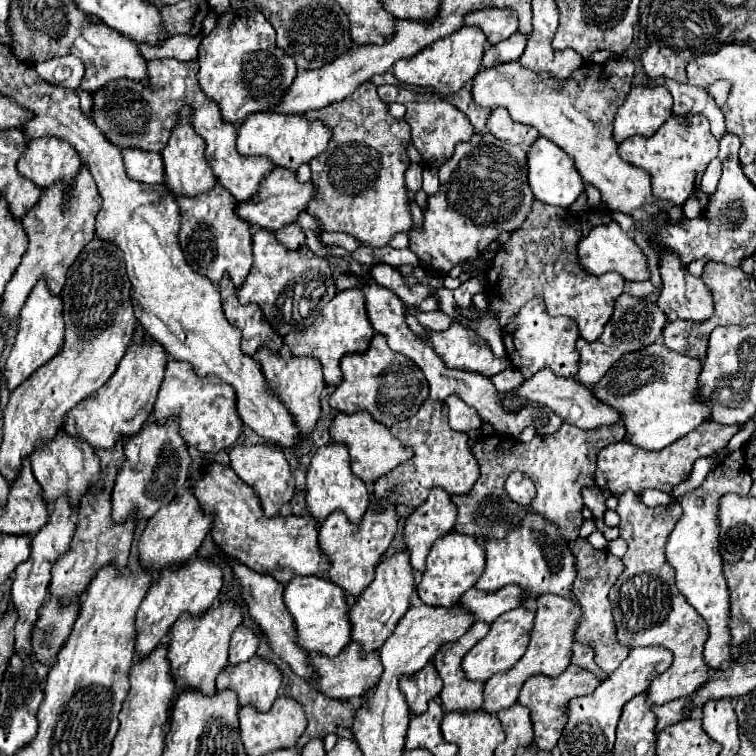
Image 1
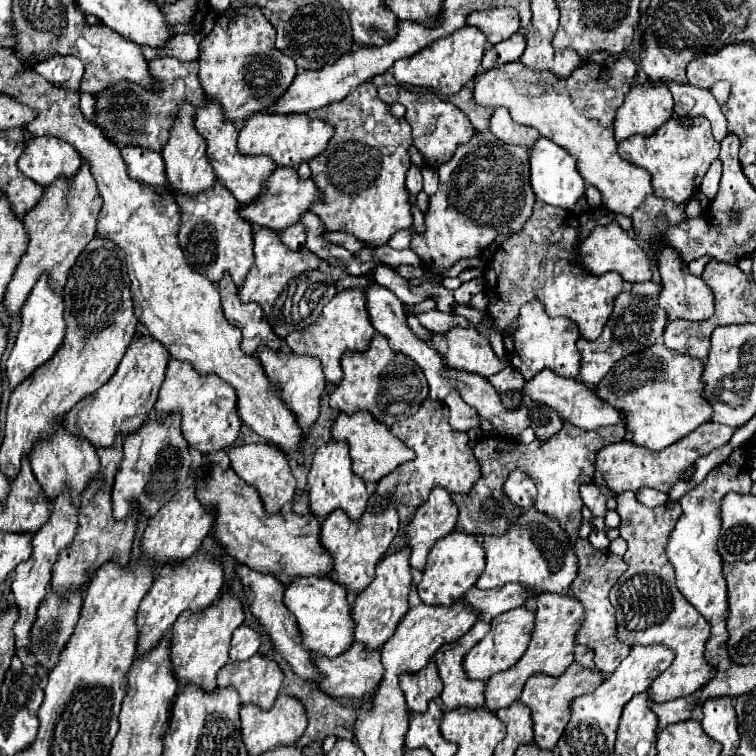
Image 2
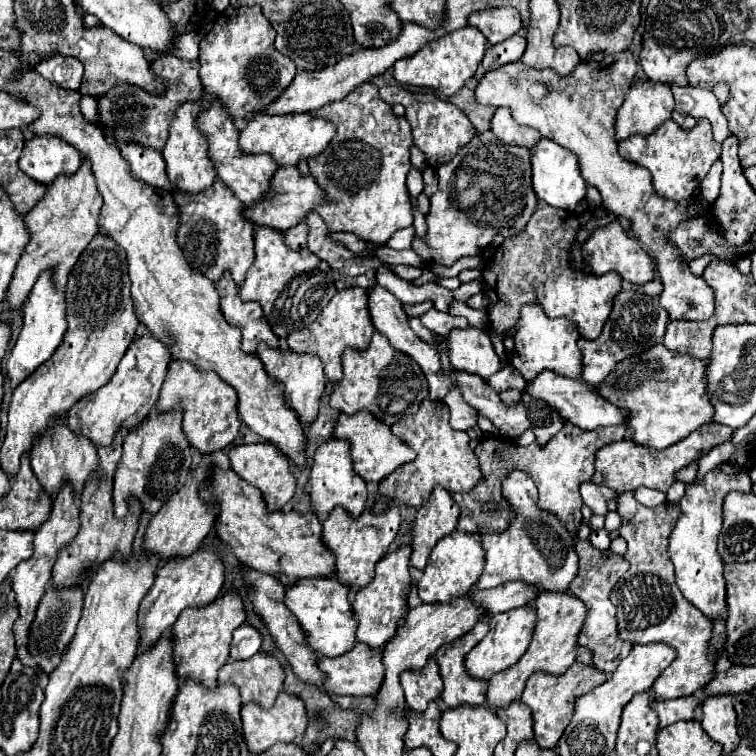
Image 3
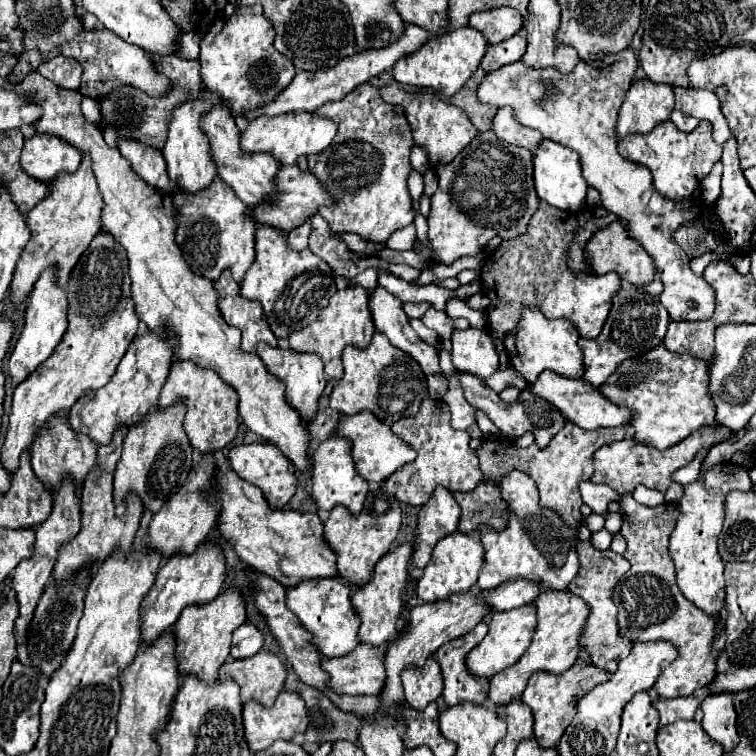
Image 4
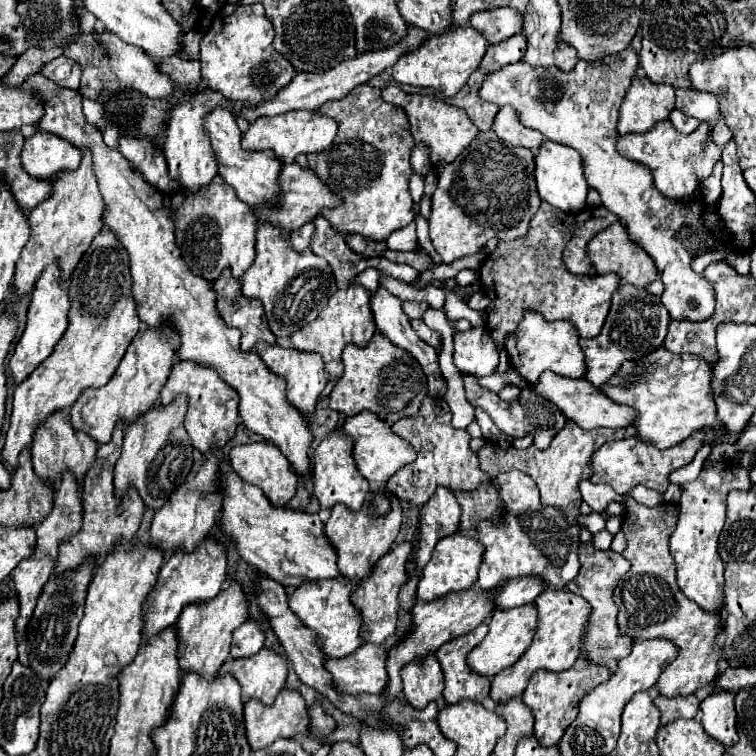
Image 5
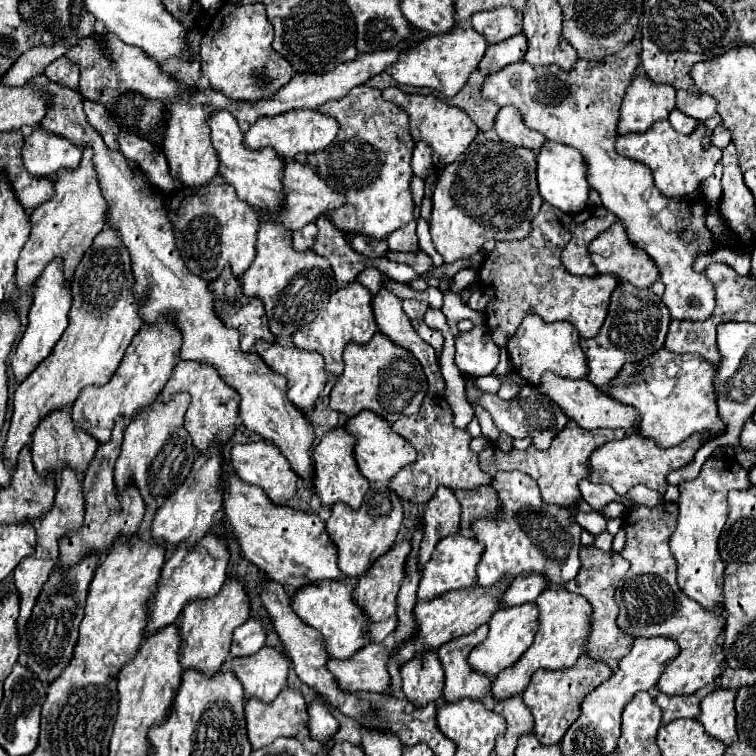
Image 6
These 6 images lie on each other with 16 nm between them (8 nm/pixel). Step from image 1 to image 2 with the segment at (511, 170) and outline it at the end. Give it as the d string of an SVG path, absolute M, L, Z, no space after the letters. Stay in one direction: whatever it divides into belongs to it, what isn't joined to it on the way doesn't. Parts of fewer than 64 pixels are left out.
M480 132L476 134L468 144L460 146L456 150L456 156L442 164L440 168L440 188L434 196L430 196L430 208L426 212L426 232L424 236L416 234L412 236L412 250L422 258L424 268L450 268L462 258L480 256L486 246L492 244L492 240L498 234L512 236L522 230L528 216L532 214L532 208L536 204L536 196L532 192L532 186L528 184L528 150L522 146L504 144L492 132Z

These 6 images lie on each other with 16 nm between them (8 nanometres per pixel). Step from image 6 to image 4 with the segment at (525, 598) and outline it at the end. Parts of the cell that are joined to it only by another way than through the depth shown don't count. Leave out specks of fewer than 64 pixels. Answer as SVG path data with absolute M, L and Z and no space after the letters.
M510 580L502 588L484 590L482 596L492 606L492 612L502 612L534 602L540 592L540 584L532 584L532 580Z

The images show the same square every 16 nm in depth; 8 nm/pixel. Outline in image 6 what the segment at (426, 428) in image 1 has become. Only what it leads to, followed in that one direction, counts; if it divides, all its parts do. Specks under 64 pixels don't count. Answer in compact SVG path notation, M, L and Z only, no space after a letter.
M426 396L420 412L416 416L402 416L392 424L394 432L402 434L412 442L418 452L418 460L402 468L390 482L390 488L402 498L416 504L428 502L438 486L448 486L450 490L474 490L482 484L490 484L492 476L480 470L478 454L470 450L472 436L466 430L460 430L452 424L454 414L444 396Z

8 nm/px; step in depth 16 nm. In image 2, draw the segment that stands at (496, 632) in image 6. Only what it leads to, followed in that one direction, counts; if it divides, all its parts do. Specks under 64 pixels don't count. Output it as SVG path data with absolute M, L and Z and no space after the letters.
M526 606L514 608L512 612L504 612L504 616L496 616L496 620L490 622L490 632L464 658L464 668L468 676L474 680L488 680L492 674L504 672L510 666L514 666L530 644L534 620L536 620L536 612Z

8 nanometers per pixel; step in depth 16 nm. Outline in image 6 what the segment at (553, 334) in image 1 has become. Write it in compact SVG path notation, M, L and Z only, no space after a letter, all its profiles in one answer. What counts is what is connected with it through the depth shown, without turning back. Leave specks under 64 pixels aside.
M528 314L524 322L520 324L516 336L510 338L508 342L508 352L510 360L516 368L516 372L532 386L538 386L542 380L544 372L554 372L562 378L586 378L588 376L588 364L586 356L580 348L580 334L572 324L566 322L552 322L544 324L540 316Z

